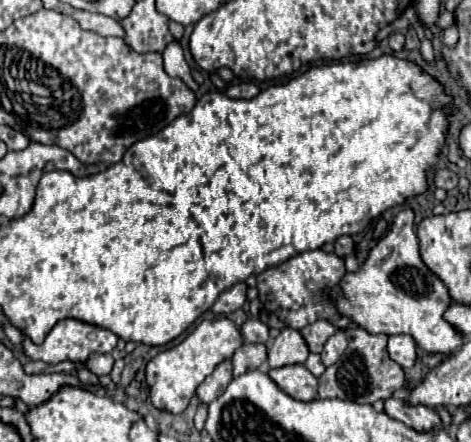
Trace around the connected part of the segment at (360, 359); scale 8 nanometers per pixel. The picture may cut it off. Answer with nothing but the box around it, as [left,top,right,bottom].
[317,326,405,404]

